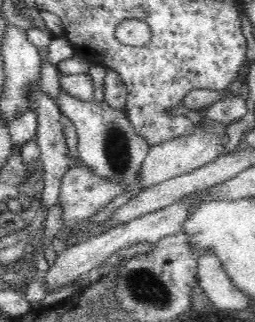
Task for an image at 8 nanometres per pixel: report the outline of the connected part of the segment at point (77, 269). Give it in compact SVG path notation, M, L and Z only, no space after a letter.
M187 197L186 199L182 198L174 204L164 207L164 209L136 217L136 219L124 223L124 225L114 227L104 234L97 234L93 238L84 240L78 245L70 247L70 249L60 252L55 264L51 268L48 268L48 271L45 273L44 280L45 283L47 283L47 287L57 288L62 285L68 285L68 283L72 283L72 281L76 281L76 279L79 279L82 275L90 273L94 267L102 265L104 261L106 261L112 253L116 253L118 249L132 247L132 245L136 245L136 243L156 244L166 236L177 234L181 231L183 223L186 221L187 215L191 210L191 207L189 207L190 204L193 203L189 203Z

